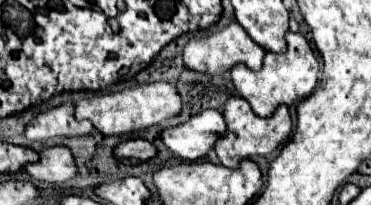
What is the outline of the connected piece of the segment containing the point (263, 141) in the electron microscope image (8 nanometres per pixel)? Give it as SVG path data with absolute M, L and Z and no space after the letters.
M229 98L225 108L223 108L223 114L225 114L225 120L227 120L227 132L225 132L225 138L221 138L221 142L217 142L217 156L221 160L221 164L225 168L237 168L241 160L249 158L249 156L265 156L265 154L271 154L275 148L279 148L291 134L291 116L289 116L289 110L287 106L279 106L271 118L259 118L247 100L243 98Z

